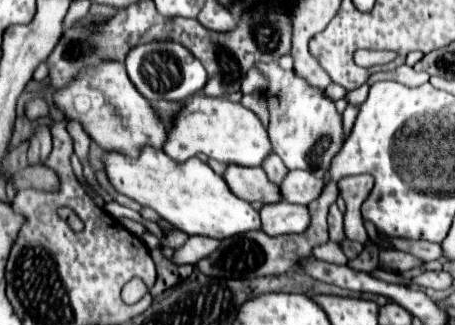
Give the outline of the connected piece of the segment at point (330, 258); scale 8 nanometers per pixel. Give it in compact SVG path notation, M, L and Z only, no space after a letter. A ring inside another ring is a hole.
M334 241L324 243L324 251L320 249L320 259L322 259L322 261L328 261L328 263L336 263L336 265L346 265L346 263L348 263L348 259L346 259L346 255L342 253L340 245L334 243Z

